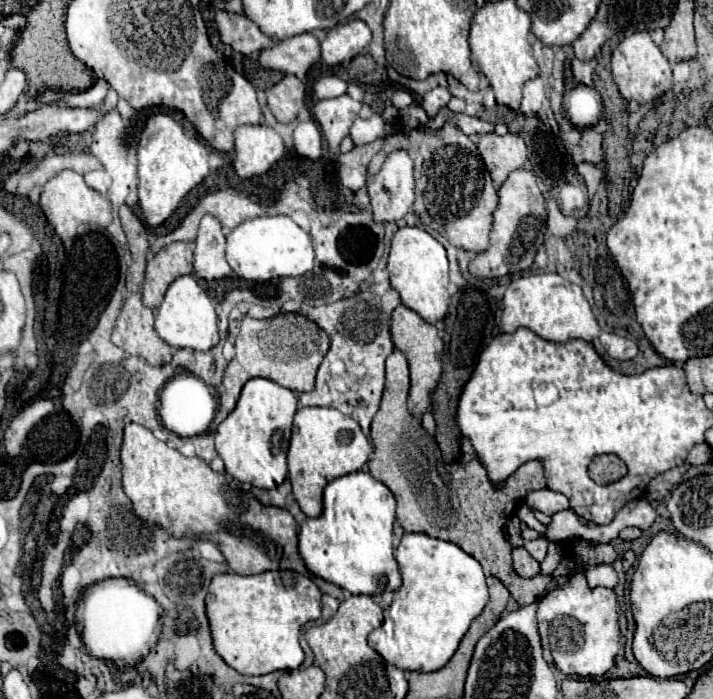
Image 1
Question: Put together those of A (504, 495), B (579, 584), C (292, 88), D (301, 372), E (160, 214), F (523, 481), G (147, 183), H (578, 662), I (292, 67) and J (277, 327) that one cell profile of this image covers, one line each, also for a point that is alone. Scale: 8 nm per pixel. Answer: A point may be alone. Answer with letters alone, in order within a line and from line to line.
A F
B H
C
D J
E G
I

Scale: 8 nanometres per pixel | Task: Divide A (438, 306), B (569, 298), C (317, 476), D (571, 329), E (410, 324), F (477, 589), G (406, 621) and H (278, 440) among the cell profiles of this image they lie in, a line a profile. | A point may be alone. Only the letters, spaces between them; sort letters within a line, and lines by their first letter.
A
B D
C
E
F G
H

